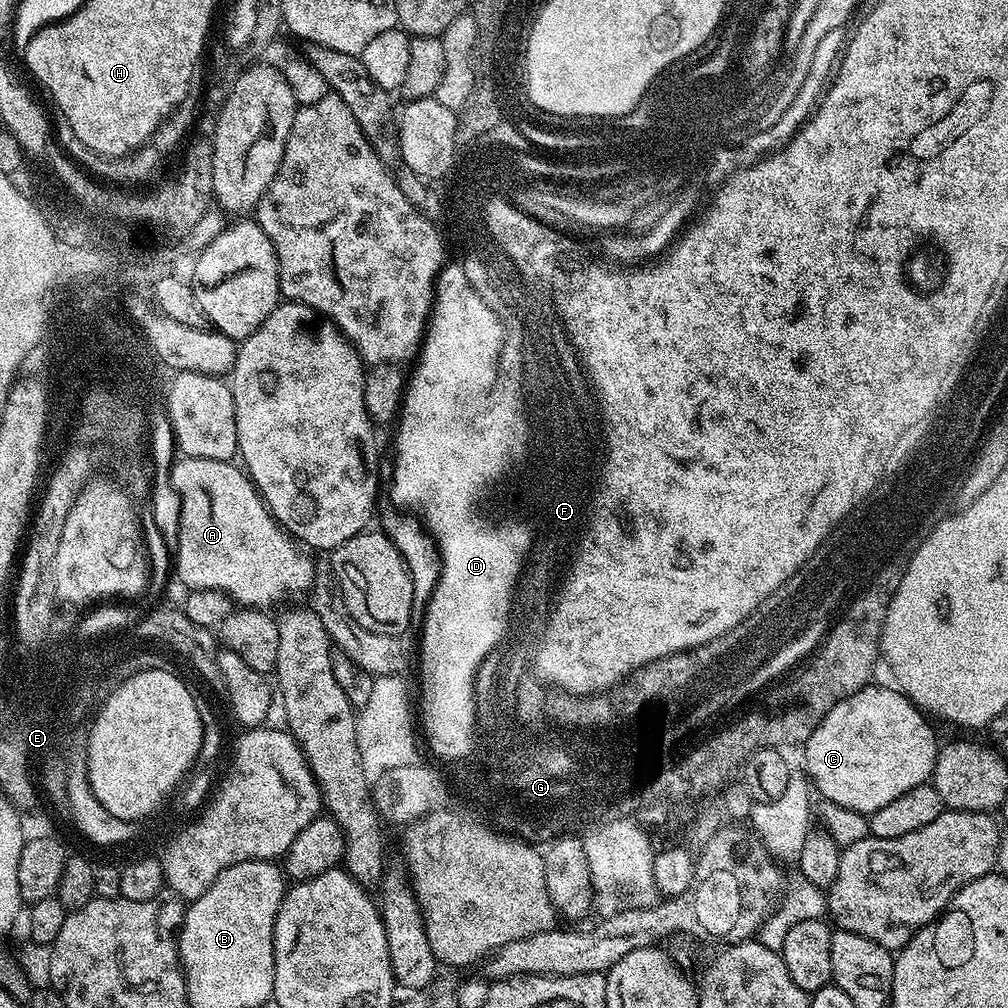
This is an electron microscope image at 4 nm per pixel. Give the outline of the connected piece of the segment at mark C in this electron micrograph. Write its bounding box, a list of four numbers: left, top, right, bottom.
[802,682,938,814]

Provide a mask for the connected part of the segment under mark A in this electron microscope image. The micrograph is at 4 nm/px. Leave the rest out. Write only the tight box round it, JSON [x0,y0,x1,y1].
[171,458,316,610]

